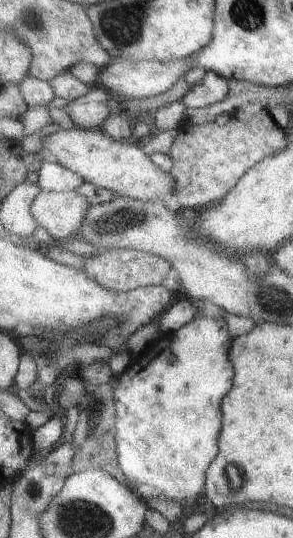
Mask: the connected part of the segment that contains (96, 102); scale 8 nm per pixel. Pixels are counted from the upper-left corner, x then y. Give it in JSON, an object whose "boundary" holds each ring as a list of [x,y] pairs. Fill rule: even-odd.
{"boundary":[[[92,87],[91,92],[80,99],[69,102],[65,111],[75,126],[85,130],[102,129],[105,121],[112,115],[110,101],[113,97],[104,87]]]}

